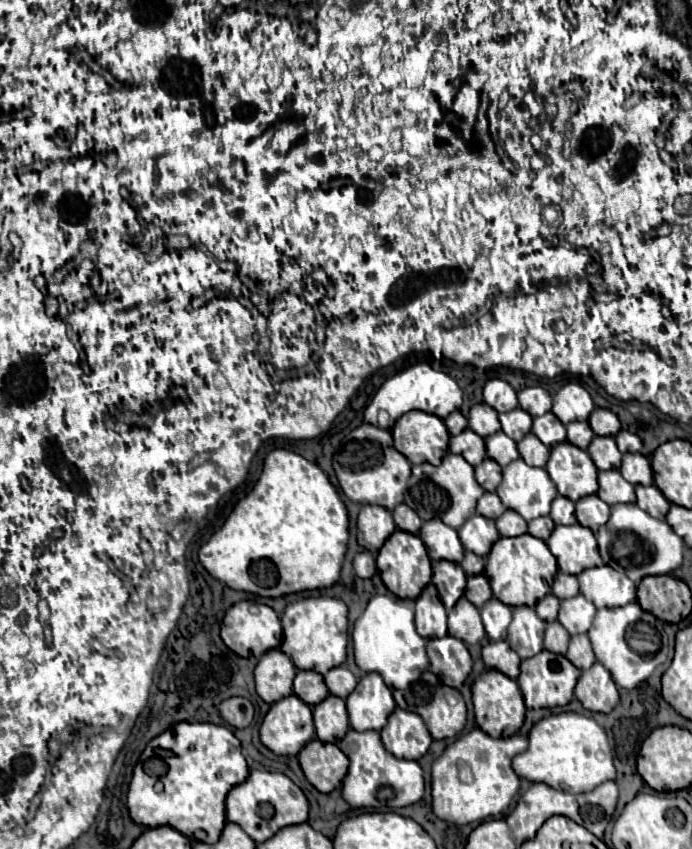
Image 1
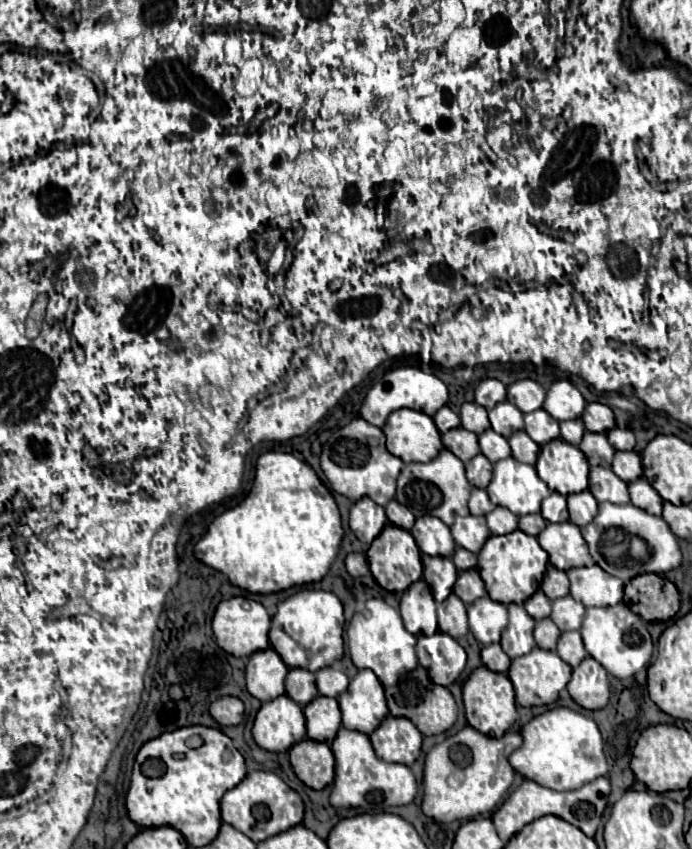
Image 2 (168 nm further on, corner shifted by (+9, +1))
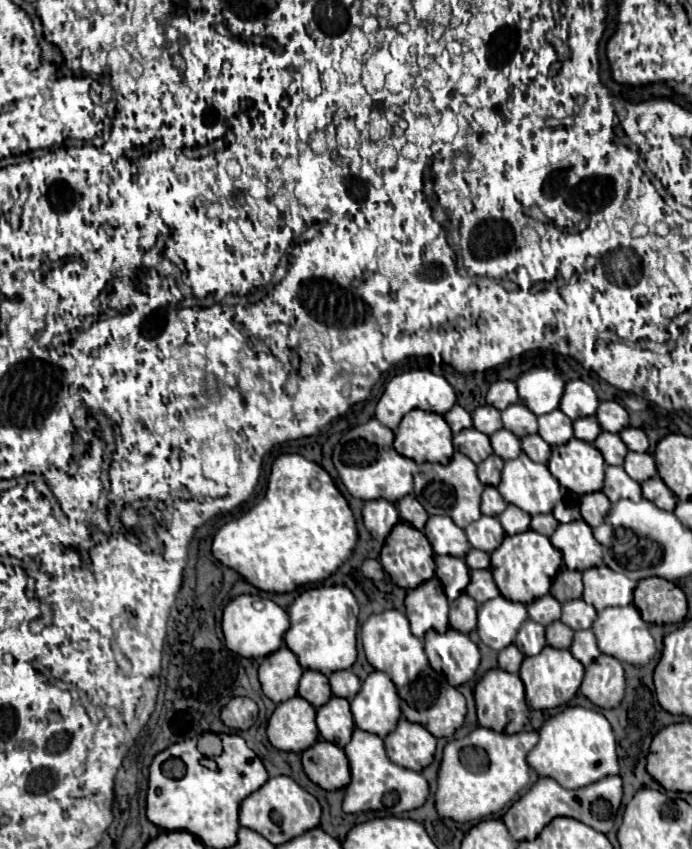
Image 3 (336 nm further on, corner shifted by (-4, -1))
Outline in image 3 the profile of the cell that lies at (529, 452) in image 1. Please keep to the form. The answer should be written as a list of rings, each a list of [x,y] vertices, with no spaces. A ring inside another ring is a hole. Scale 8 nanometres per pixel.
[[[528,435],[522,439],[522,451],[536,463],[548,463],[550,445],[540,435]]]

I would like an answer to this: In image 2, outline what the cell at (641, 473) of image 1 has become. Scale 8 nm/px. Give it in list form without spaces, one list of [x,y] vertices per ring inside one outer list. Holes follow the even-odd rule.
[[[617,451],[613,457],[613,465],[611,469],[615,471],[615,475],[627,483],[639,479],[643,475],[643,467],[641,467],[641,455],[635,451]]]

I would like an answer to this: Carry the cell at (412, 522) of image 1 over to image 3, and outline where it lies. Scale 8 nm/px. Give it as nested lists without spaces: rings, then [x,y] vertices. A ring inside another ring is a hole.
[[[406,495],[404,499],[400,499],[396,503],[396,509],[400,513],[400,517],[410,523],[412,527],[416,527],[418,531],[424,529],[426,521],[428,521],[428,513],[424,511],[424,507],[414,499],[414,495]]]

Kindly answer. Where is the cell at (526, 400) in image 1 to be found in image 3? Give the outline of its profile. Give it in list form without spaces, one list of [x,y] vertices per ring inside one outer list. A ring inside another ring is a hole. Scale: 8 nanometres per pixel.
[[[534,367],[522,373],[516,381],[520,403],[528,405],[532,413],[544,415],[554,411],[560,405],[560,397],[564,393],[564,381],[556,369]]]

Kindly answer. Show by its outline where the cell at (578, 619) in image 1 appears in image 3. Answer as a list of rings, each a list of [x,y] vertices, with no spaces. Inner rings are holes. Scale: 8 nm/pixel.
[[[584,599],[568,601],[562,605],[562,623],[566,623],[570,629],[590,629],[596,621],[596,609],[588,605]]]

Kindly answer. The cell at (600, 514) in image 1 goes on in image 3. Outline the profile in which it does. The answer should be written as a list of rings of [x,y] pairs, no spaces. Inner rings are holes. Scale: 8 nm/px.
[[[596,491],[596,493],[590,493],[590,495],[582,495],[582,505],[580,505],[582,519],[590,527],[598,527],[598,525],[604,523],[604,517],[608,515],[610,505],[612,505],[610,499],[602,491]]]

